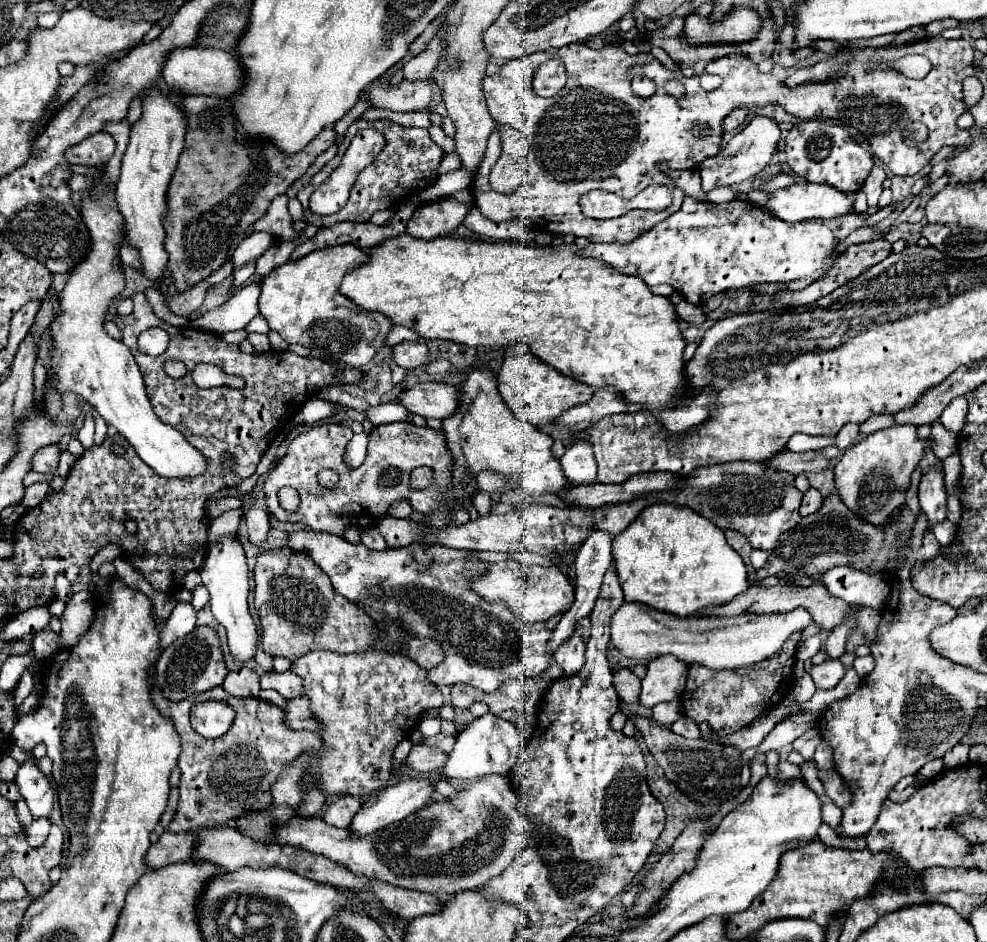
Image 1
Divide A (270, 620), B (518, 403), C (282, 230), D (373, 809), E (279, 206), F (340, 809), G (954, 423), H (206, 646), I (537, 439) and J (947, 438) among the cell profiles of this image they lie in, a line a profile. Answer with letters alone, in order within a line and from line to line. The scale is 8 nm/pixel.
A
B
C E
D
F
G
H
I
J

